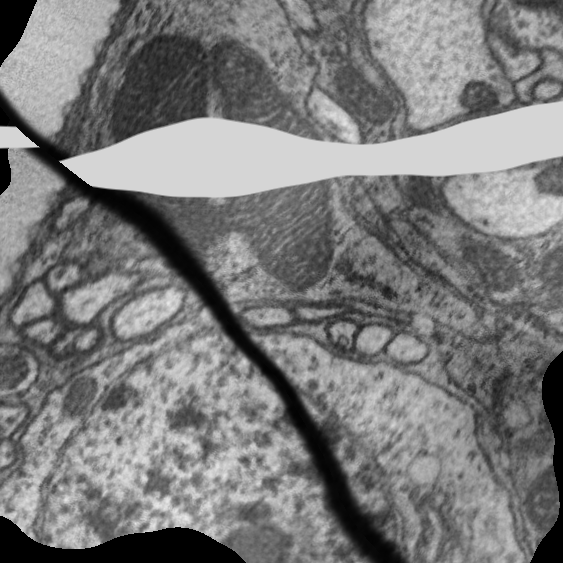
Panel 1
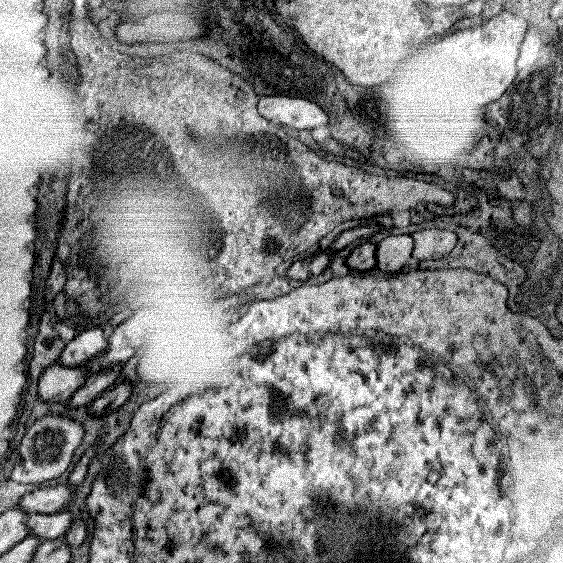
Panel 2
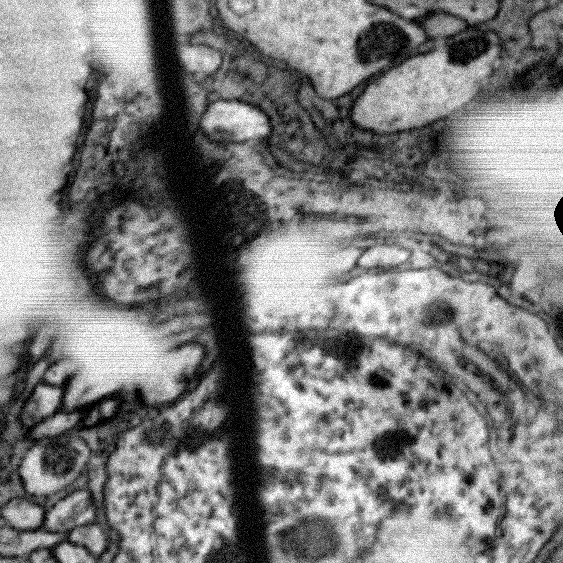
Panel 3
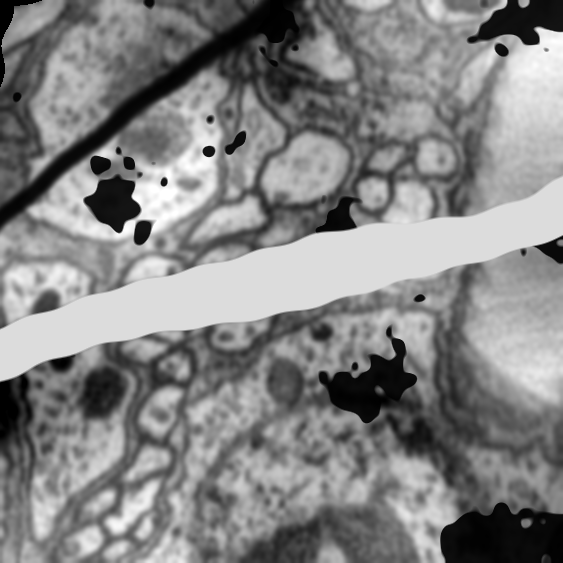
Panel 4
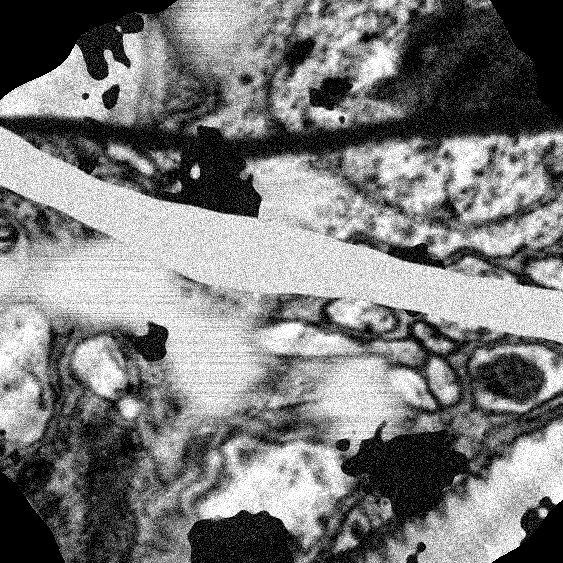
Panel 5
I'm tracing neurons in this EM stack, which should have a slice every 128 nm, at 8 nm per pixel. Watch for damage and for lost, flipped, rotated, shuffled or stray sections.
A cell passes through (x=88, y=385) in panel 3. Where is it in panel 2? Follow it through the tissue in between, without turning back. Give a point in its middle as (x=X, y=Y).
(x=127, y=339)

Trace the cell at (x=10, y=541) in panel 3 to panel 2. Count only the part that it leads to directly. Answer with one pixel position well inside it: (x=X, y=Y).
(x=49, y=527)

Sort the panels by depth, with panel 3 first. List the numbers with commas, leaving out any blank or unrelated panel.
3, 1, 2, 5, 4

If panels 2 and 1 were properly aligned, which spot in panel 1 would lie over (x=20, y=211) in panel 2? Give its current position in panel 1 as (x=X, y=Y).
(x=47, y=121)

